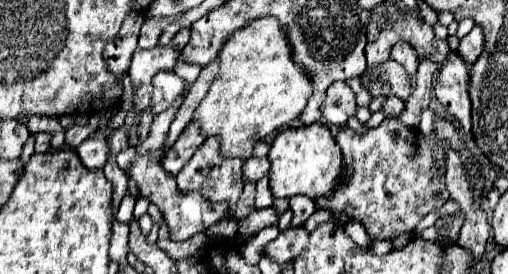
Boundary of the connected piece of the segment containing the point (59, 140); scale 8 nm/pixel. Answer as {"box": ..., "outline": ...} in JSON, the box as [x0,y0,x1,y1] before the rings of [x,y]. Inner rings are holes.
{"box":[28,116,64,150],"outline":[[[32,116],[28,120],[28,130],[36,132],[50,132],[52,134],[52,150],[64,148],[64,128],[56,116]]]}

